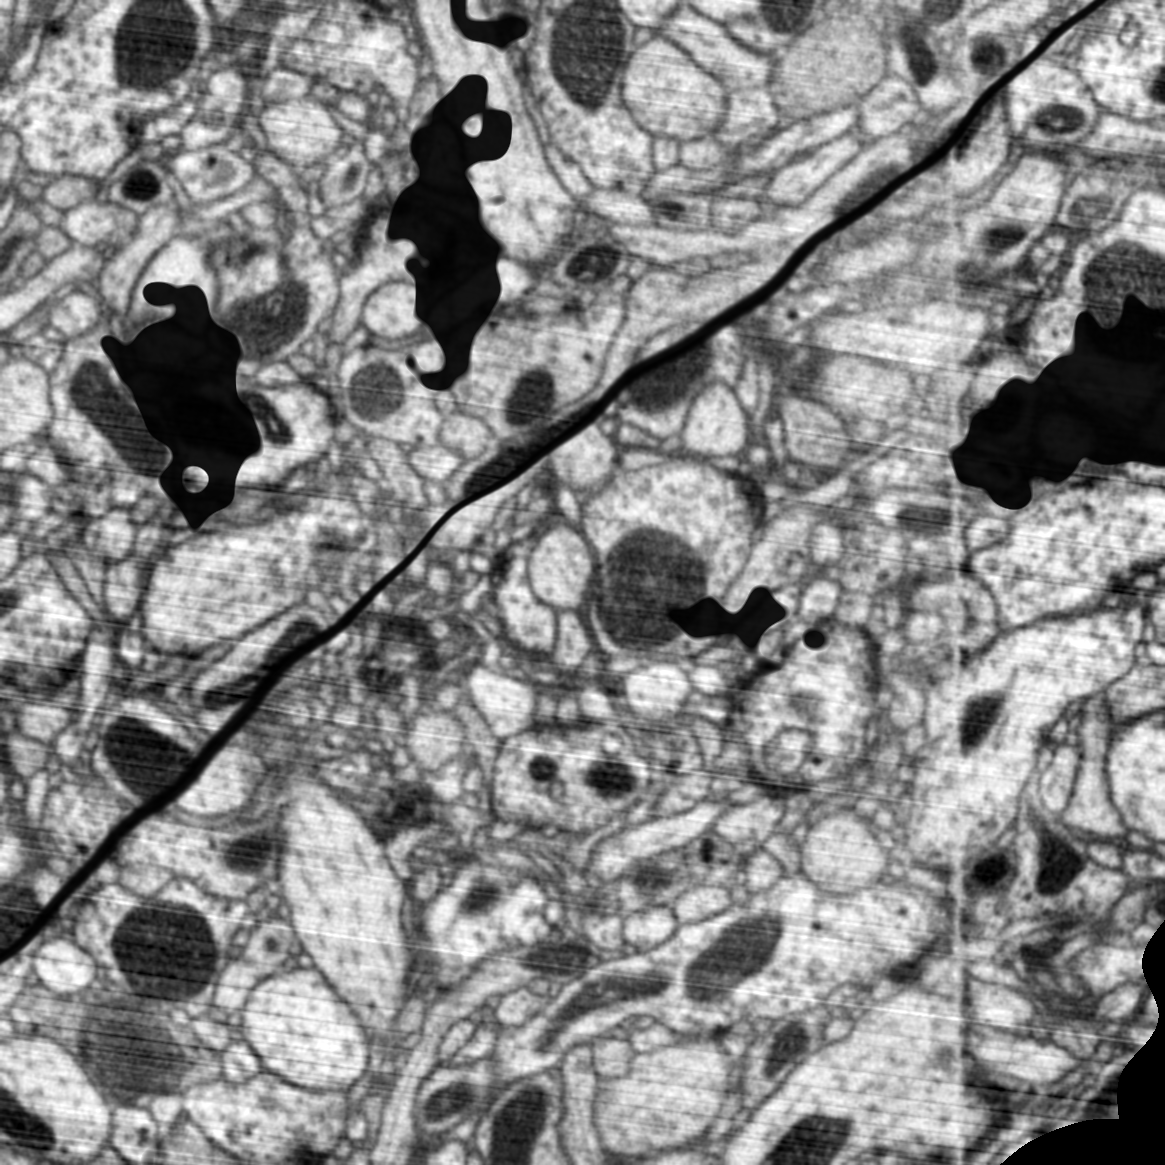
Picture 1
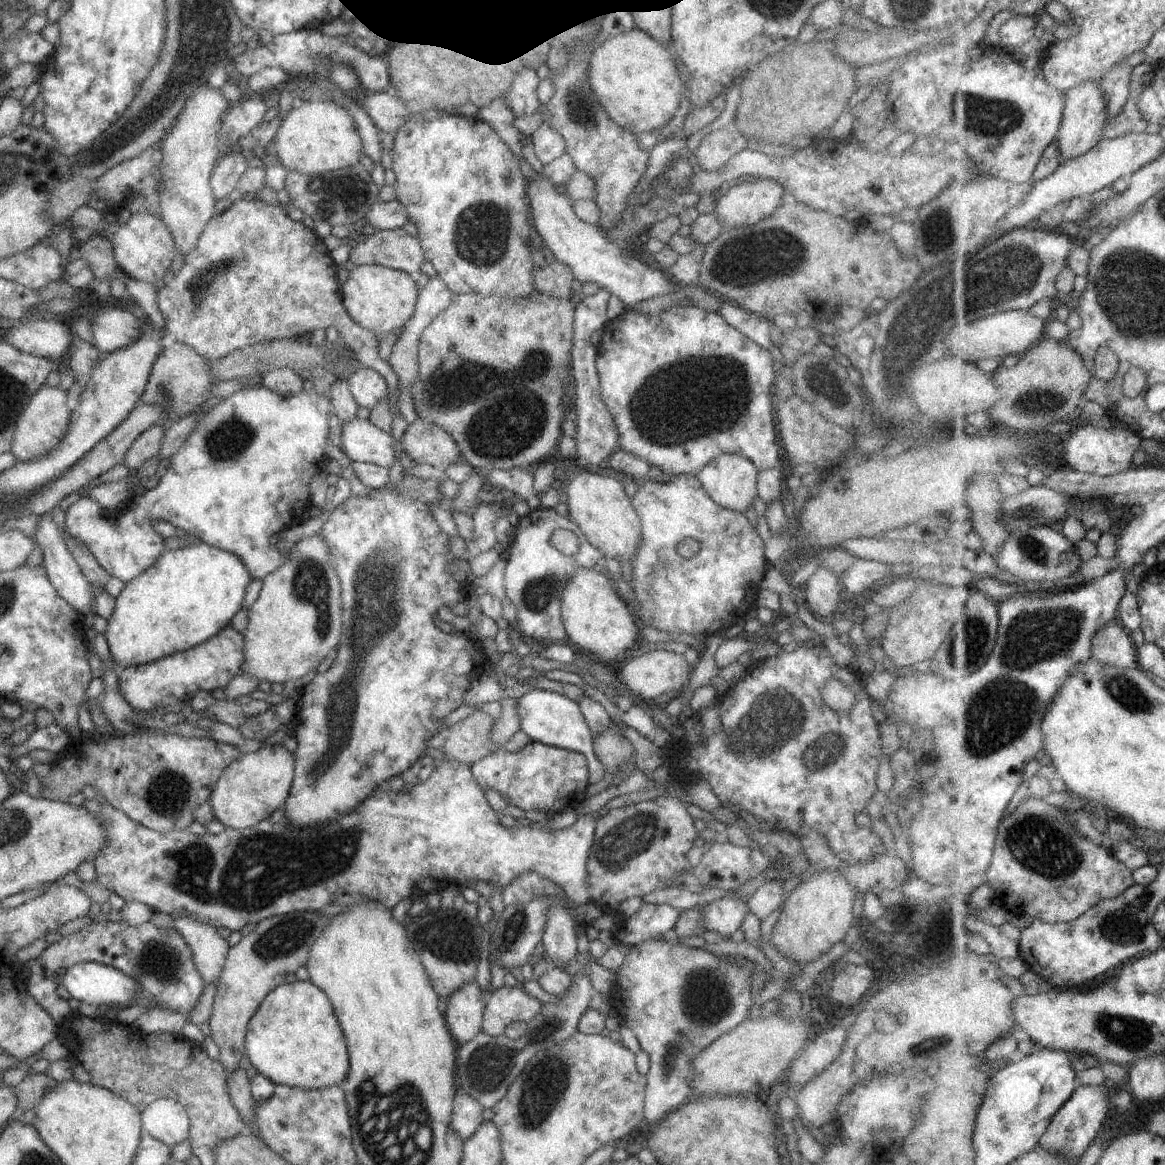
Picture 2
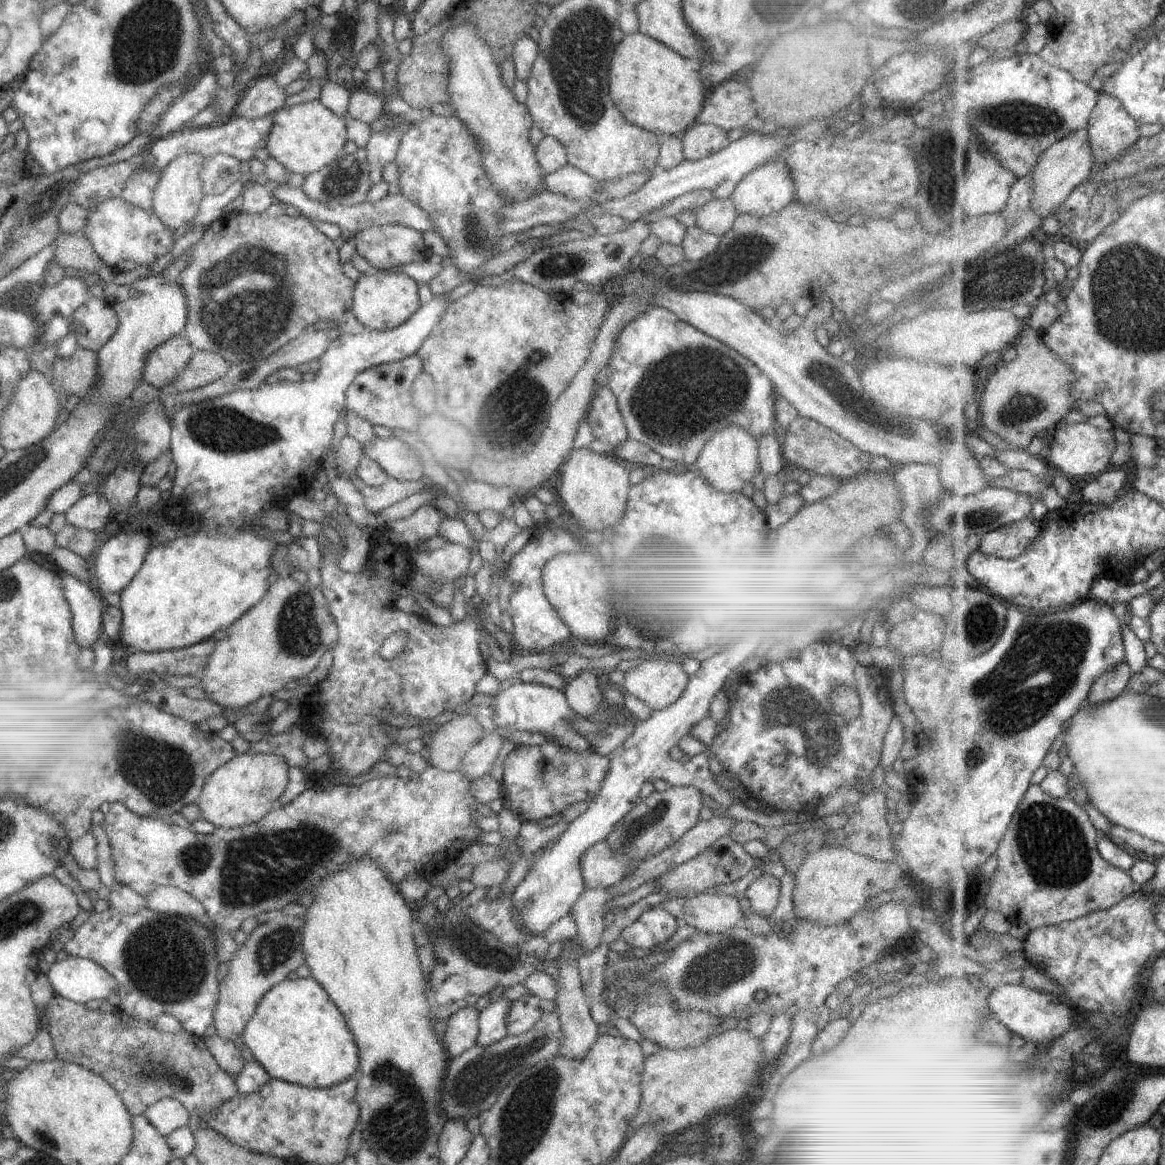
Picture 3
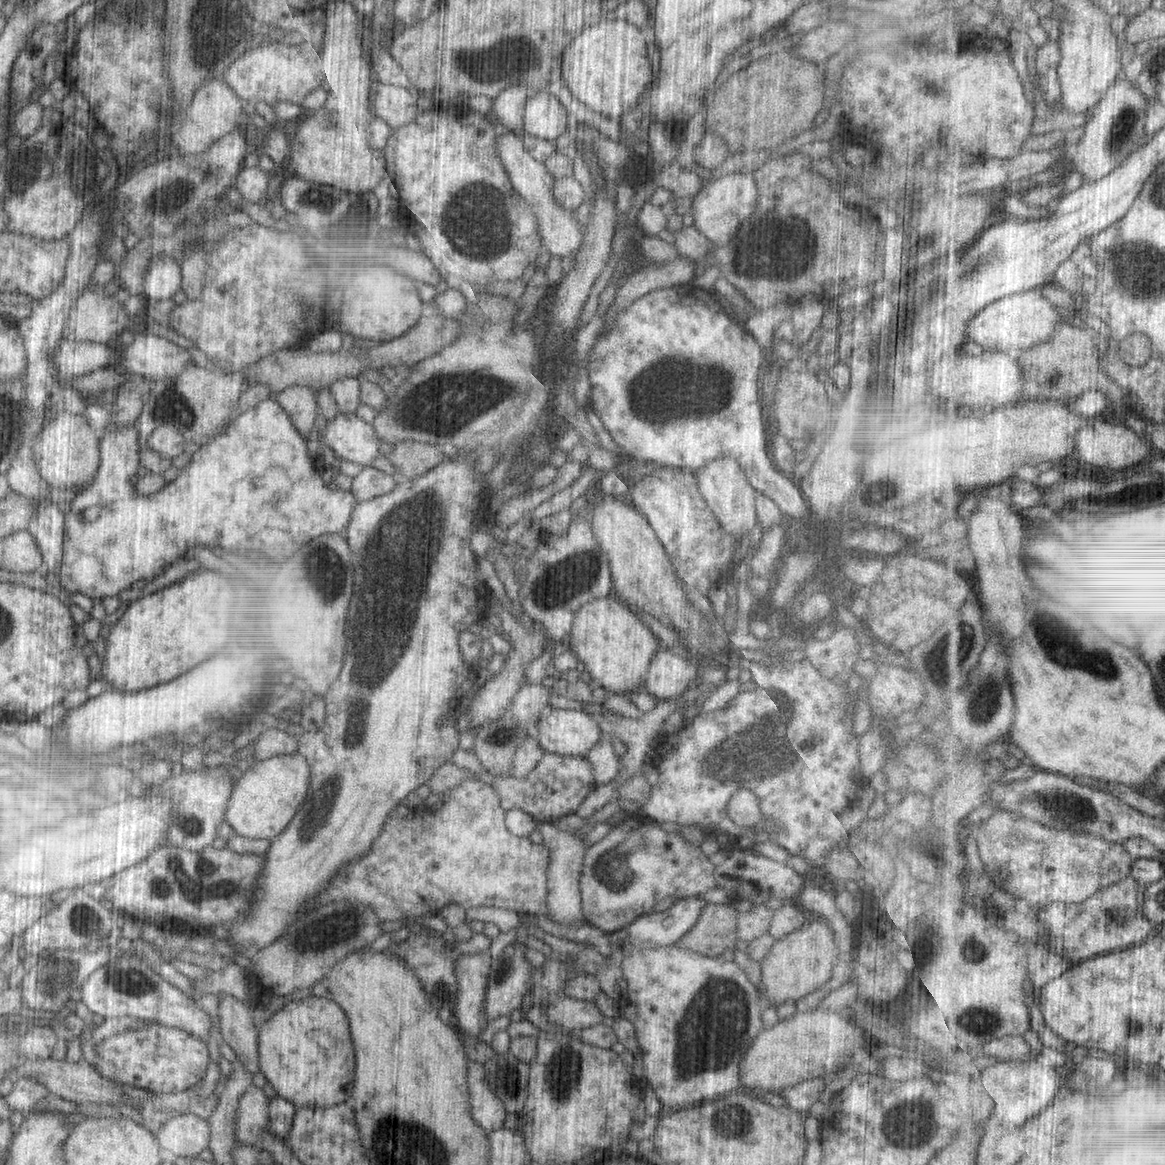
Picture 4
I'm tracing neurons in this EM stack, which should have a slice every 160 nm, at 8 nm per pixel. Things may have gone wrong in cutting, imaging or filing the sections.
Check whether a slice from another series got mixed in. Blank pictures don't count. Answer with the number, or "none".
none

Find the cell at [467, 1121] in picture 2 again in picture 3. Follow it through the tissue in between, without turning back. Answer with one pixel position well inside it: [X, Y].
[454, 1140]

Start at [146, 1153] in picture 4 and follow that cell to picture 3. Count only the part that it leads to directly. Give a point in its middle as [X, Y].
[62, 1109]

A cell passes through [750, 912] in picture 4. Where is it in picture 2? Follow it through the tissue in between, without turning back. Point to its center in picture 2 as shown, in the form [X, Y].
[725, 916]

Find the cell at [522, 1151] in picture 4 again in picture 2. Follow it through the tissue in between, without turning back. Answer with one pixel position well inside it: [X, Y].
[481, 1155]

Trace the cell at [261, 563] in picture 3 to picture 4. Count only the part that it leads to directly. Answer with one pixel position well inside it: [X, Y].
[159, 638]

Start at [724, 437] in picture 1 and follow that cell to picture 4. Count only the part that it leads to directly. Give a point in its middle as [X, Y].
[723, 485]

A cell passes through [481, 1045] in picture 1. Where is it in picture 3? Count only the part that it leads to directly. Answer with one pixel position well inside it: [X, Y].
[491, 1026]

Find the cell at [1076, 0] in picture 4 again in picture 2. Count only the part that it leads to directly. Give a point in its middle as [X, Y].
[1087, 108]

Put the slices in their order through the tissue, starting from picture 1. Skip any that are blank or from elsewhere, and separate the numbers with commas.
1, 3, 2, 4

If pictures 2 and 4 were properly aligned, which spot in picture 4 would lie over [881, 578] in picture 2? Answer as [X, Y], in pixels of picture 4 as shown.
[873, 566]

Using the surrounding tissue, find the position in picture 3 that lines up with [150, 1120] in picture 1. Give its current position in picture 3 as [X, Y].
[153, 1124]

